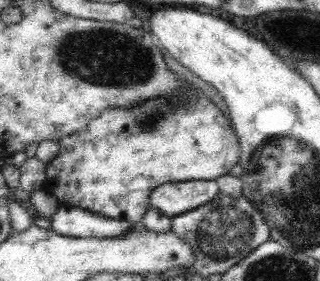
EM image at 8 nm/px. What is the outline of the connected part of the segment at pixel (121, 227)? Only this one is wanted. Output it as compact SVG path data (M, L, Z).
M69 206L58 207L48 217L50 230L66 237L118 237L132 229L133 223L106 218L87 210Z

